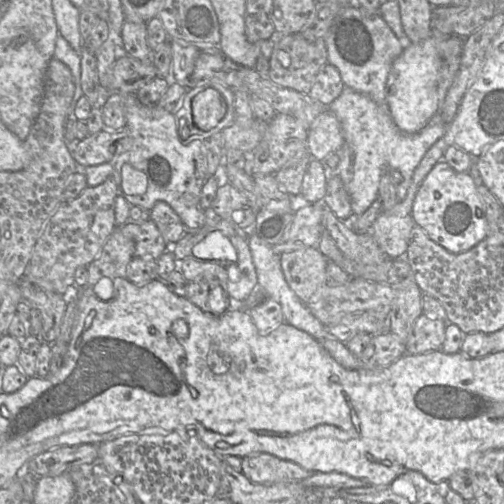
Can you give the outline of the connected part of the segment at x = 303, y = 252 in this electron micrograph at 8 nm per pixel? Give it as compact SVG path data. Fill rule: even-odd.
M305 247L281 255L281 268L288 286L303 304L327 283L327 258L314 247Z

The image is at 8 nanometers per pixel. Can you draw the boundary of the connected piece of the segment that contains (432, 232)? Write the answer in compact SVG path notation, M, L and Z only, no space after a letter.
M445 161L436 163L420 184L412 205L412 218L431 240L454 254L466 252L474 247L487 237L489 230L475 180L467 172L454 170Z

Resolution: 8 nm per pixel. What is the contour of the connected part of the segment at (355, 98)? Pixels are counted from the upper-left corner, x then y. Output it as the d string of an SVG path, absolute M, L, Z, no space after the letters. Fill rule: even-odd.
M345 87L327 109L338 119L344 137L343 145L337 152L339 164L331 170L342 180L350 197L352 213L357 216L362 215L379 196L381 174L389 167L397 169L404 178L397 186L398 200L403 200L412 183L414 170L448 126L442 121L441 113L437 113L420 132L403 132L393 122L387 103L379 104L368 95L349 87Z

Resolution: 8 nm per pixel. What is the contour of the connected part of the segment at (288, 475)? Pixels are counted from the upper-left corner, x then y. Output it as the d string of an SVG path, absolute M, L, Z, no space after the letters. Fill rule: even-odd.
M253 453L243 457L241 472L255 484L301 481L314 473L267 453Z

